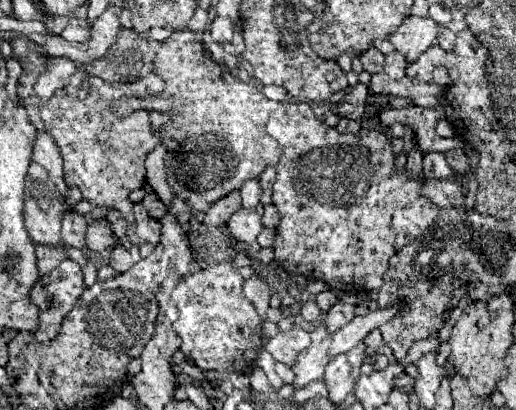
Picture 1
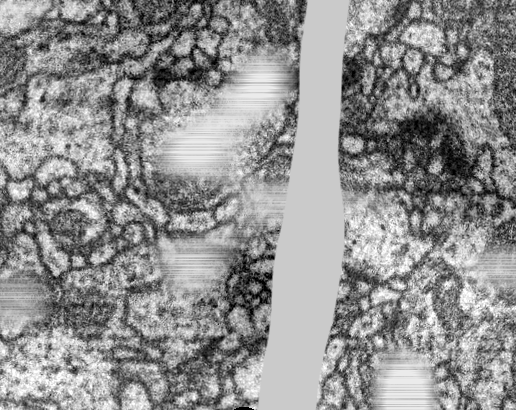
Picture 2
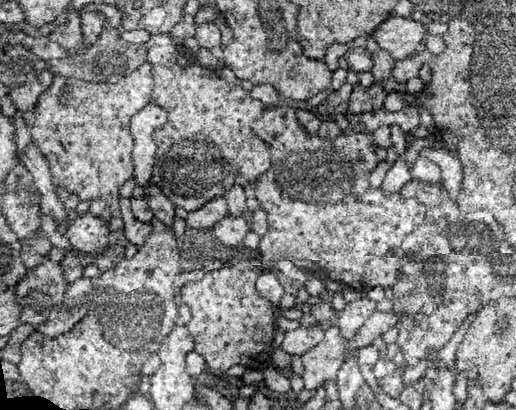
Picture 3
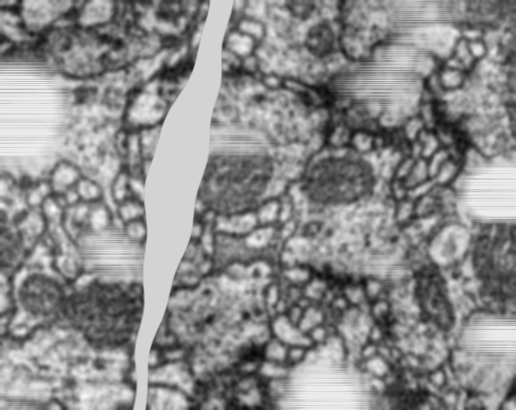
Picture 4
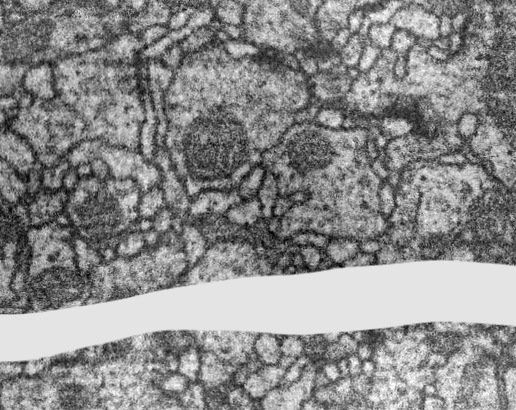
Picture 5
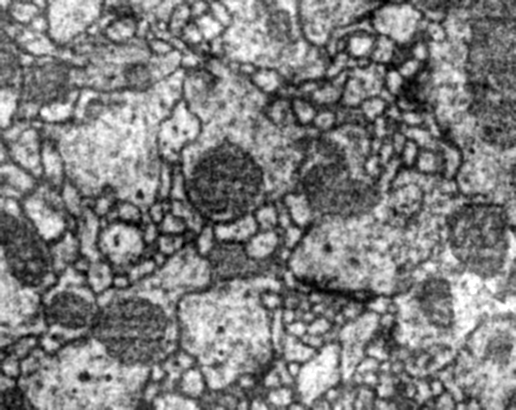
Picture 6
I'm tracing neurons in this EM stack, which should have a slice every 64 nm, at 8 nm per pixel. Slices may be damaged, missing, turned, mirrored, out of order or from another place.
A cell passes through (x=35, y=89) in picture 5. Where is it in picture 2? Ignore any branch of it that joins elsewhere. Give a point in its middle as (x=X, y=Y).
(x=12, y=103)

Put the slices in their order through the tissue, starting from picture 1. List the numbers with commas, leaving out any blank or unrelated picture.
1, 3, 6, 4, 2, 5

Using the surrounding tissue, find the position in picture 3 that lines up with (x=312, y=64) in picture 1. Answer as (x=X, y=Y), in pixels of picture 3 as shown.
(x=297, y=65)

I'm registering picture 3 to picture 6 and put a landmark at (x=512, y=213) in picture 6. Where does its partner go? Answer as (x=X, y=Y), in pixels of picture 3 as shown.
(x=513, y=226)

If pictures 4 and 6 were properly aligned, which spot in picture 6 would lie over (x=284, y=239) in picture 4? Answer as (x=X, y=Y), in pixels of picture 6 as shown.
(x=290, y=249)

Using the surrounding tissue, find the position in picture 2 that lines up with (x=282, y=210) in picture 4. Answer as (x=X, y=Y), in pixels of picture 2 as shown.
(x=242, y=205)

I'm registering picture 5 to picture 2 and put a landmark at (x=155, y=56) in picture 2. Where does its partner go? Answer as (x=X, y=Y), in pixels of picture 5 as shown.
(x=178, y=23)

